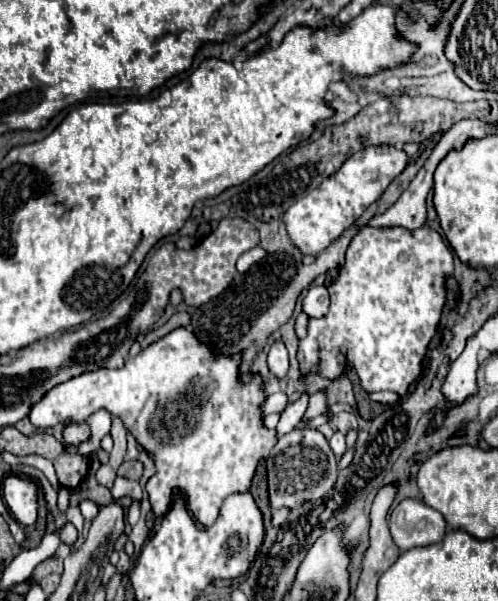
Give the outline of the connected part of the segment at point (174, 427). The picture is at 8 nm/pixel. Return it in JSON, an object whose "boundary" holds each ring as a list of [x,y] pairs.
{"boundary":[[[179,327],[145,347],[139,355],[129,357],[121,369],[97,369],[57,385],[31,409],[29,419],[35,427],[49,429],[61,423],[83,423],[95,411],[107,409],[123,421],[127,431],[139,441],[157,467],[157,475],[147,483],[153,513],[163,517],[173,503],[173,495],[179,493],[185,497],[185,505],[195,519],[209,527],[215,523],[221,503],[229,495],[249,491],[259,459],[269,455],[277,443],[275,431],[263,427],[263,415],[259,409],[263,399],[265,393],[259,377],[247,383],[239,381],[235,357],[215,357],[211,349],[203,349],[203,345],[195,341],[195,335],[189,329]]]}

